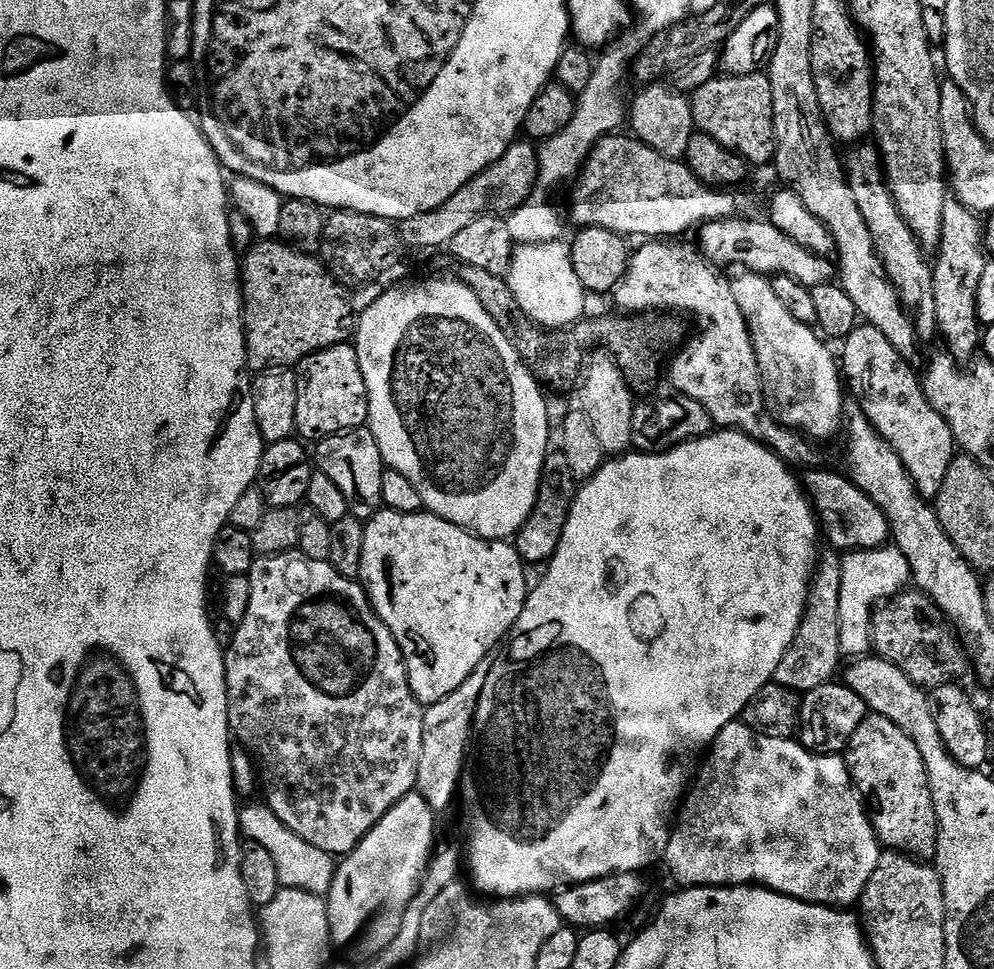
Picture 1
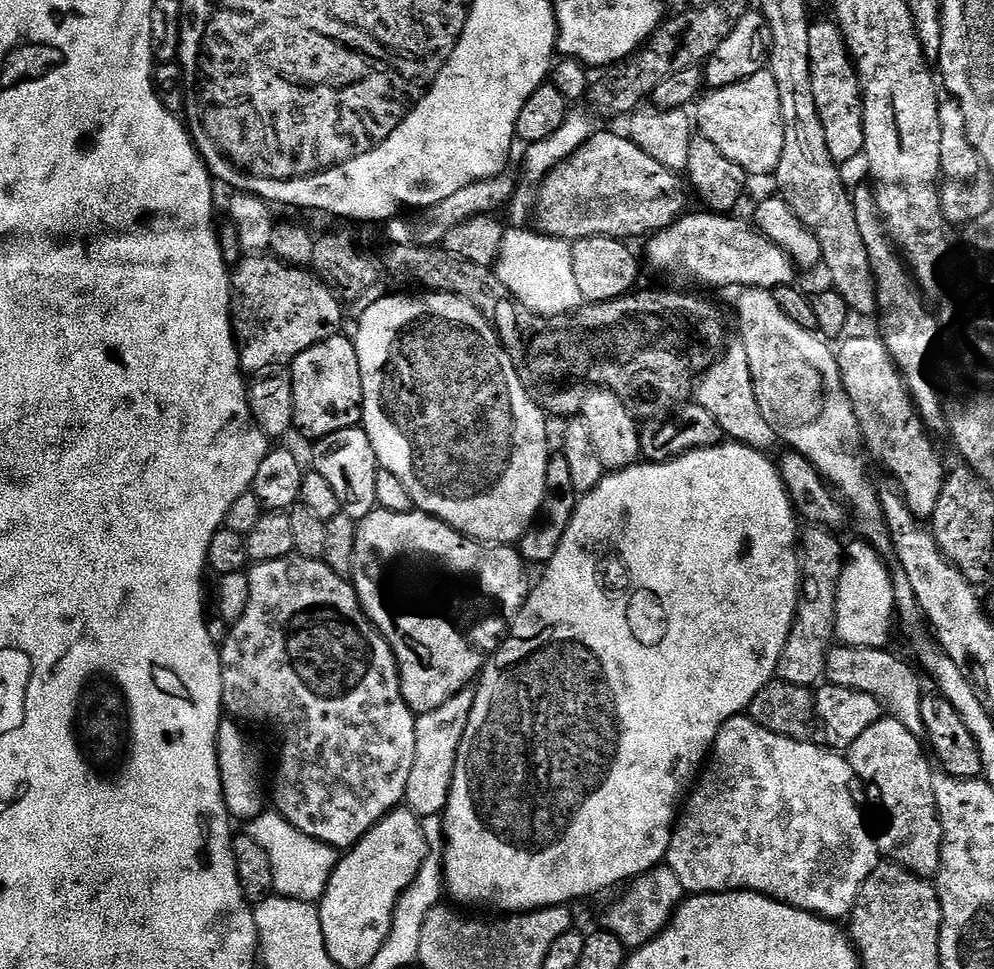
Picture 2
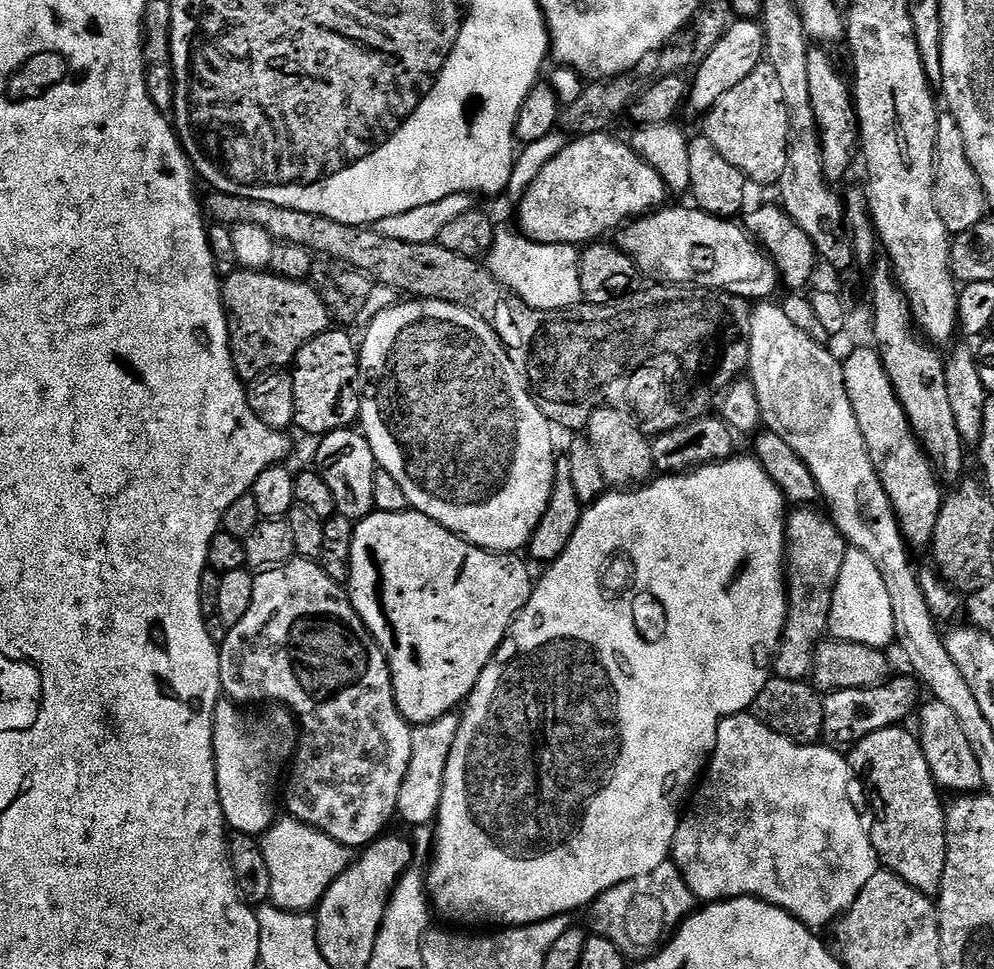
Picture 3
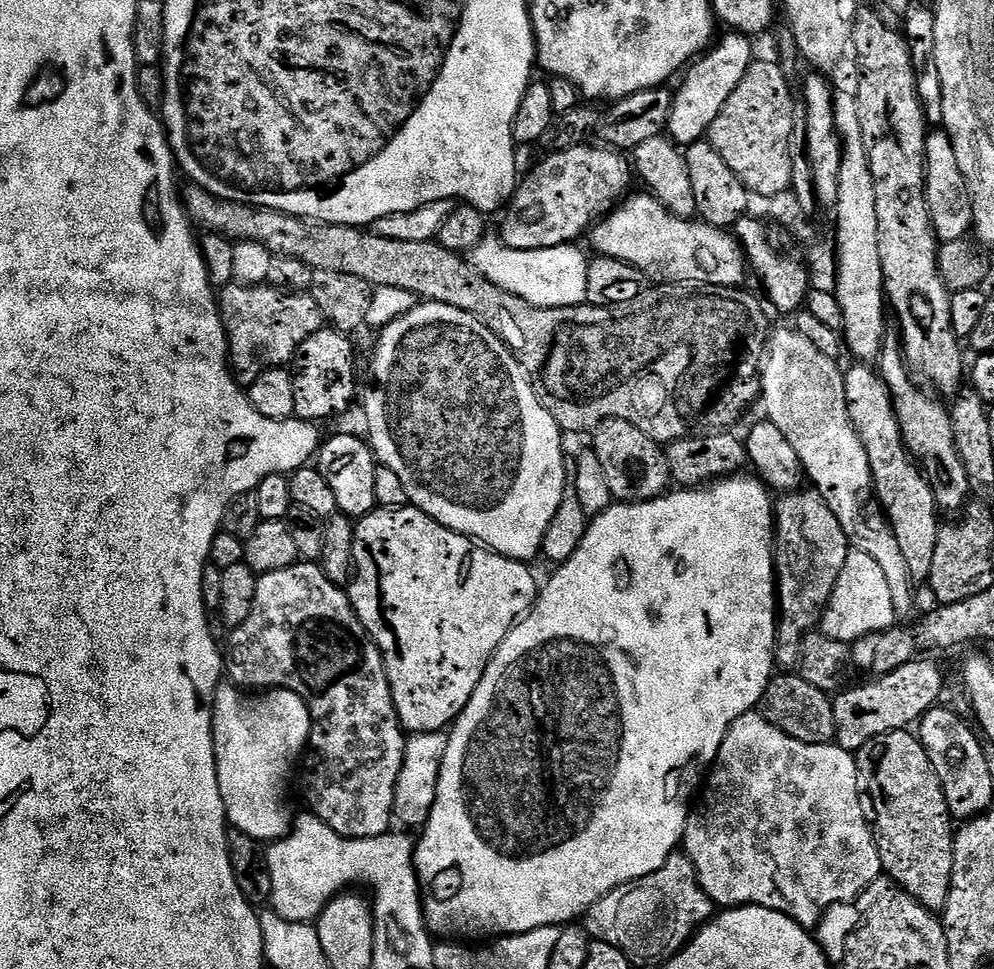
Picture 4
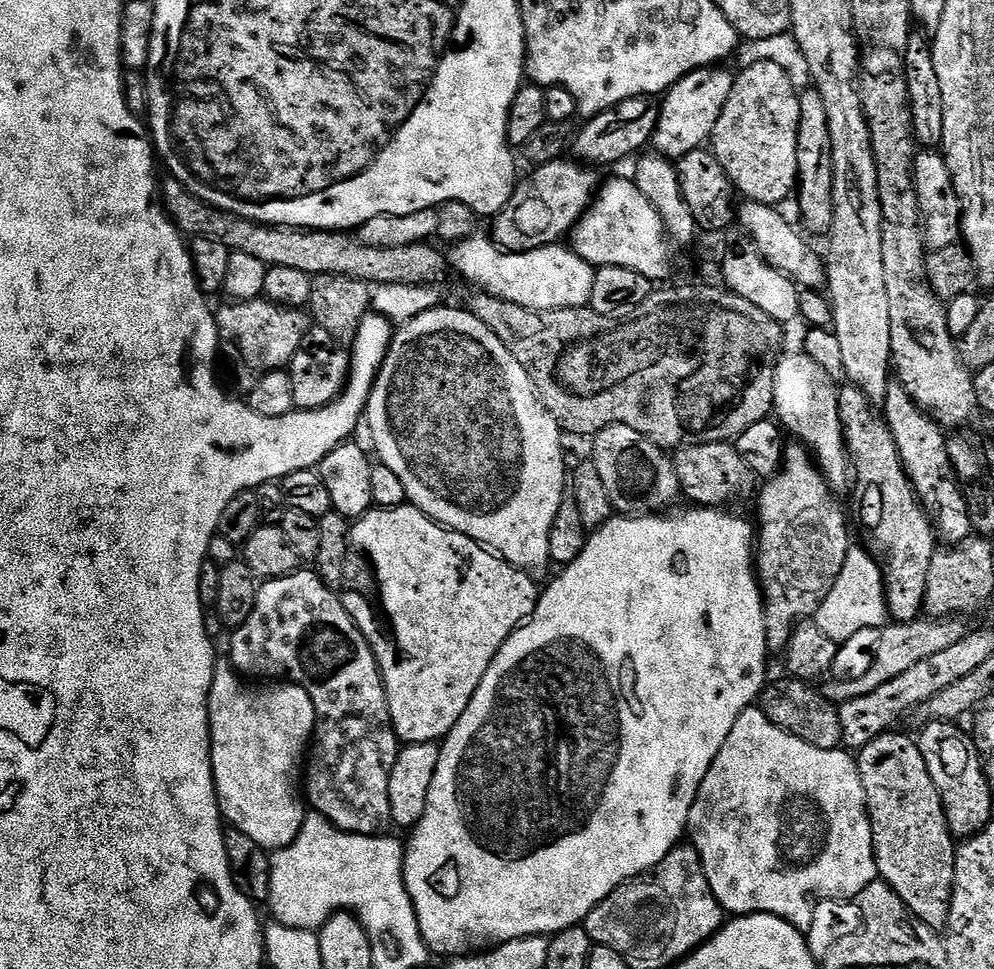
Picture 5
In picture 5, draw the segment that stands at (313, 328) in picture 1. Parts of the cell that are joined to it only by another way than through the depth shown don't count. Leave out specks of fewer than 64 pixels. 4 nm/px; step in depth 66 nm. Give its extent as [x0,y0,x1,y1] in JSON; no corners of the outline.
[215,300,310,394]

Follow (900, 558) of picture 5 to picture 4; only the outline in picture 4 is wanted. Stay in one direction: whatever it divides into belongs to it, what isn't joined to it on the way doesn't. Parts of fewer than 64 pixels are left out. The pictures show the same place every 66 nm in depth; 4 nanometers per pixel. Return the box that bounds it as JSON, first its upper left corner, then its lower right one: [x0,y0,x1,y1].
[844,362,942,582]

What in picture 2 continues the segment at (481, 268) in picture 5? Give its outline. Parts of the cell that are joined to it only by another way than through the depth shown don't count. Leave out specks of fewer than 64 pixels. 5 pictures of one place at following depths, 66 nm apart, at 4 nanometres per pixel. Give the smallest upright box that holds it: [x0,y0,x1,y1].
[494,227,581,316]

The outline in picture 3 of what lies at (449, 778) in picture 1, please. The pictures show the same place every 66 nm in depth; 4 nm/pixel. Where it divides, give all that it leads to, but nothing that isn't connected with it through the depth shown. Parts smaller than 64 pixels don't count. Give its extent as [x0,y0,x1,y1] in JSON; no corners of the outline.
[396,714,460,825]

